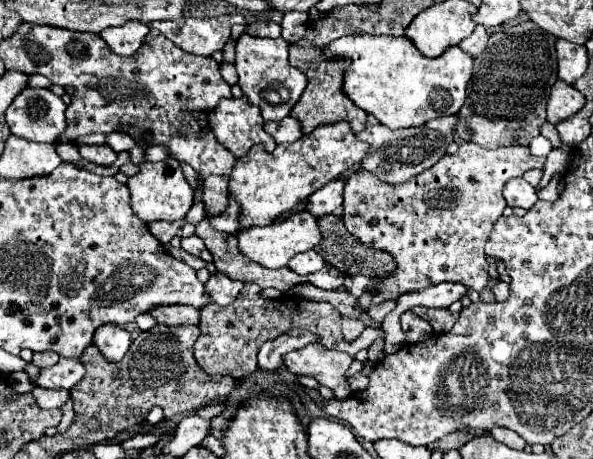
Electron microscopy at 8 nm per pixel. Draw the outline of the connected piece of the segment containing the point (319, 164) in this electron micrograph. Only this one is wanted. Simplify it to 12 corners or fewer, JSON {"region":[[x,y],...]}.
{"region":[[349,122],[253,146],[229,176],[243,228],[271,224],[361,164]]}

